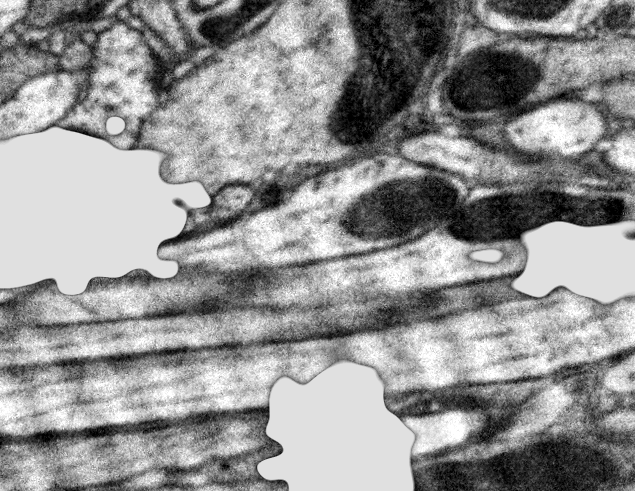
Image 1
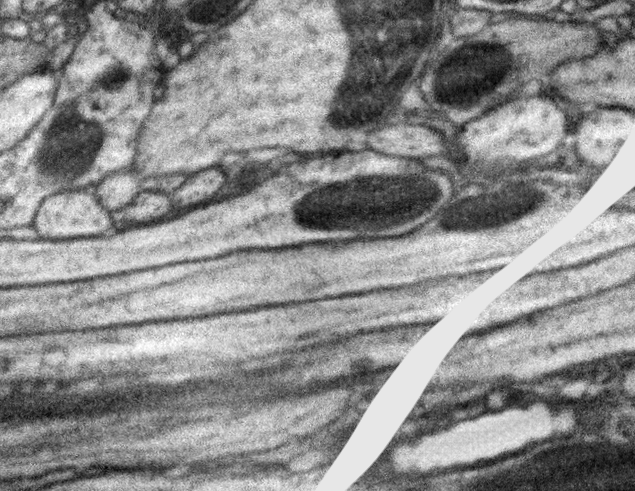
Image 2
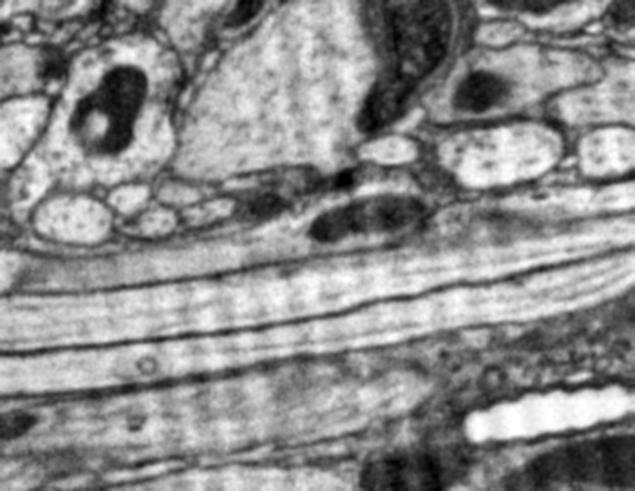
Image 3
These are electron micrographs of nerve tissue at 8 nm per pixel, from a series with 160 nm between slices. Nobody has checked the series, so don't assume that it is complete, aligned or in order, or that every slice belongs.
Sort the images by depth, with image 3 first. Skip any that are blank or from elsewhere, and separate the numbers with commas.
3, 2, 1

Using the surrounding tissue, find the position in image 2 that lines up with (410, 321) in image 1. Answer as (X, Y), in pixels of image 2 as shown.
(400, 312)

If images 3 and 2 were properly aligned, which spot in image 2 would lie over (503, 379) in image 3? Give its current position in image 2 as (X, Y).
(512, 387)

